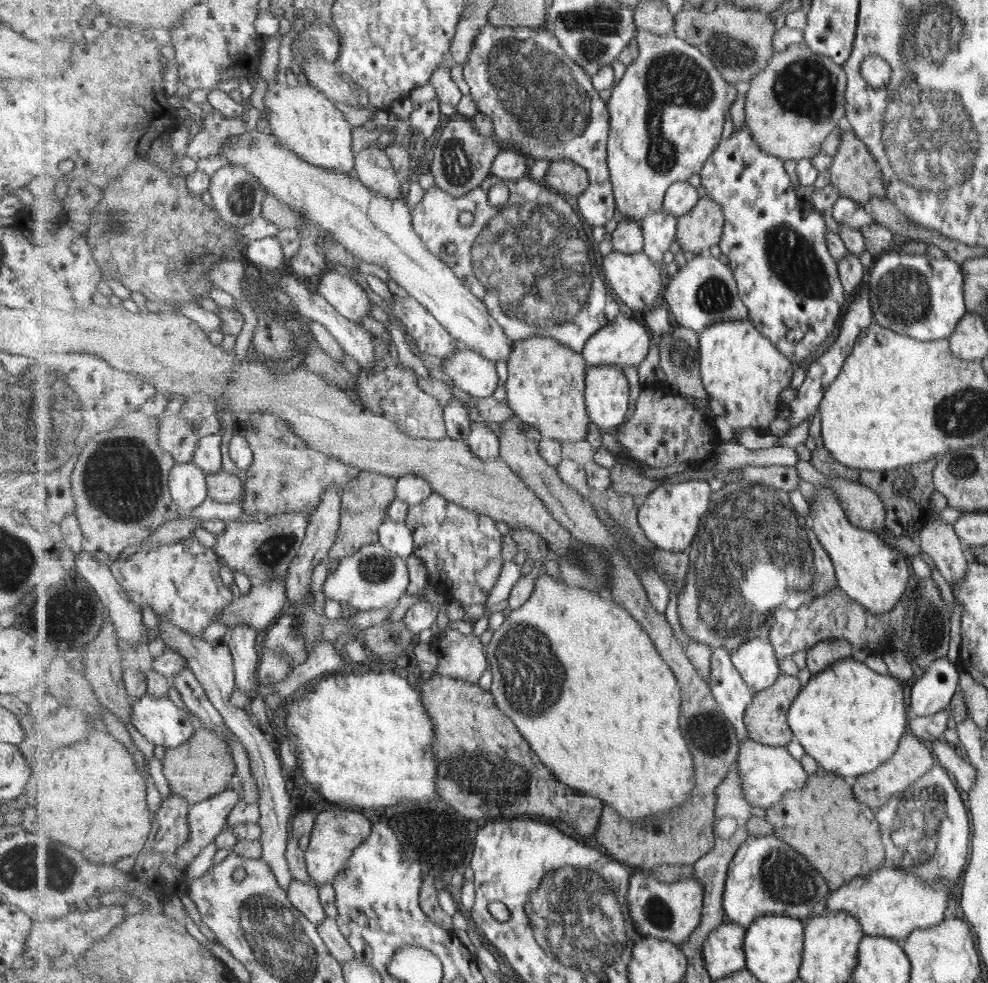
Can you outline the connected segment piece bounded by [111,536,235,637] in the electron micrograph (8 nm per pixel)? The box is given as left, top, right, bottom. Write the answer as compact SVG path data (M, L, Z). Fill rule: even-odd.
M193 536L178 540L176 543L160 544L152 550L139 549L128 559L119 559L112 564L112 573L126 588L131 600L140 606L148 604L157 618L169 619L179 628L199 637L204 630L212 626L215 617L235 601L233 592L227 588L219 576L220 561L217 552L199 544Z

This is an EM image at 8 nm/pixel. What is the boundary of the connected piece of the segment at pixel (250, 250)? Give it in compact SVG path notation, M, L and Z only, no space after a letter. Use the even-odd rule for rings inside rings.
M267 237L258 241L249 242L245 252L245 258L253 267L263 267L263 269L277 272L277 268L285 268L285 254L281 248L281 242L276 237Z

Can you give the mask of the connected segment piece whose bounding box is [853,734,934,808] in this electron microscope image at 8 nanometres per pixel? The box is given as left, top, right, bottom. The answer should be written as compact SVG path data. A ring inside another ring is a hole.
M913 734L905 735L897 744L897 750L893 751L893 754L877 770L856 778L853 788L857 800L869 804L871 808L881 808L881 805L887 803L893 795L907 790L913 782L929 772L929 768L934 765L931 751Z

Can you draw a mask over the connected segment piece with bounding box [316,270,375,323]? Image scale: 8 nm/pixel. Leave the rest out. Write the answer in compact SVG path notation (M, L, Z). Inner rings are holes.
M332 270L325 272L320 277L316 290L329 301L329 304L333 305L339 314L354 323L360 323L363 318L369 317L371 305L375 305L349 274L342 275Z

